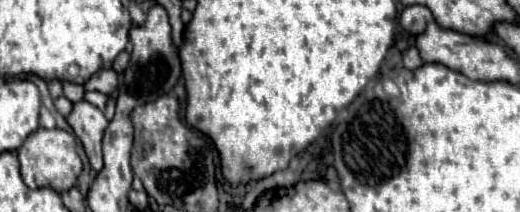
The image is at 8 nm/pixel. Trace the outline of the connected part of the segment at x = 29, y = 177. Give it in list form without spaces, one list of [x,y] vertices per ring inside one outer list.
[[[38,129],[22,143],[18,149],[22,179],[30,189],[52,187],[56,193],[66,193],[78,183],[78,175],[82,173],[82,161],[76,153],[76,139],[72,133],[62,129]]]

